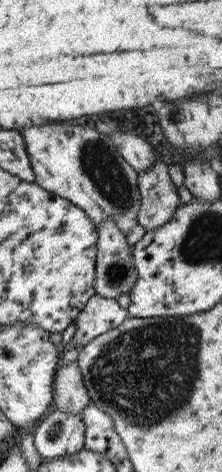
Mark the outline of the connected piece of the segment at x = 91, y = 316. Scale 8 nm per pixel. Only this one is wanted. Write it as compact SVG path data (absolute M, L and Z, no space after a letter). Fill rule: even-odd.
M92 295L76 315L76 331L68 343L61 345L60 353L64 354L75 344L84 346L95 336L116 328L127 317L127 309L120 307L113 298Z

